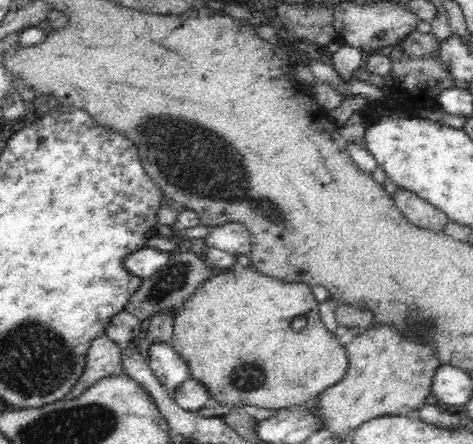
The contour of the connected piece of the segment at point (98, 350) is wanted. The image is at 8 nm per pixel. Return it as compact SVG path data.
M103 334L89 347L84 373L65 398L77 398L97 382L113 376L123 377L125 374L124 348Z

